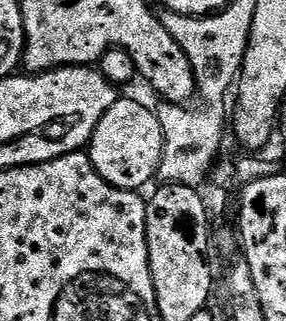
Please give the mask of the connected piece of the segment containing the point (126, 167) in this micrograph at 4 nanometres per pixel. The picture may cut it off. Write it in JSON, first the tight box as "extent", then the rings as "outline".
{"extent":[87,98,166,191],"outline":[[[118,98],[111,109],[103,113],[92,137],[87,144],[89,160],[93,168],[111,184],[124,191],[137,191],[144,183],[153,179],[161,167],[161,155],[166,154],[163,129],[157,120],[157,112],[143,109],[135,102]]]}

